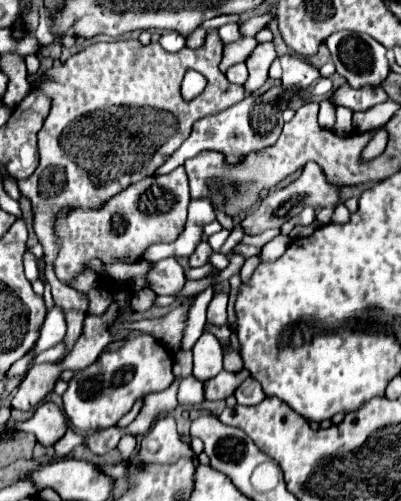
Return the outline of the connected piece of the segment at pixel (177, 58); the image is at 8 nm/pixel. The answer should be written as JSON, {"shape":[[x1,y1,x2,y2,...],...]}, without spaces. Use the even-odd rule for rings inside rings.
{"shape":[[208,32,206,44,198,50,182,48,180,52,166,52,158,42,144,46,138,38,114,40,114,42,96,42,86,46,84,50,70,56,64,66,50,68,46,72,46,80,40,82,40,88,46,96,50,96,50,114,38,132,38,150,40,150,40,166,36,172,25,180,18,181,18,188,30,201,34,210,34,232,44,248,44,264,46,264,46,280,50,282,54,304,62,312,70,312,76,308,78,312,88,312,88,296,76,292,74,288,62,284,54,274,54,260,60,252,60,242,56,236,56,224,60,210,76,210,76,208,102,208,112,196,120,194,122,188,128,188,134,182,140,182,164,164,164,160,174,154,174,150,184,142,190,134,192,124,208,114,222,112,236,102,240,102,246,92,230,84,226,76,218,70,220,64,222,42,218,32],[186,70,196,70,206,76,208,86,202,92,202,98,194,98,192,102,184,102,180,96,180,82]]}

